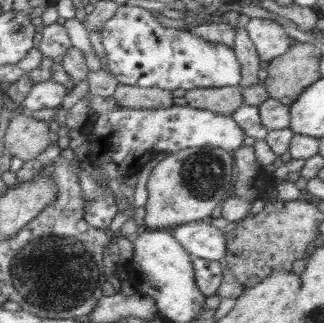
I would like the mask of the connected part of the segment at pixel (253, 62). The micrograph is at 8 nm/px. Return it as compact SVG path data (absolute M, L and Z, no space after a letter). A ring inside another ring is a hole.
M247 28L238 29L238 40L234 49L238 54L239 60L242 61L243 66L243 83L242 86L245 88L251 87L263 83L259 79L261 75L261 55L259 54L255 41L250 37L249 30Z

